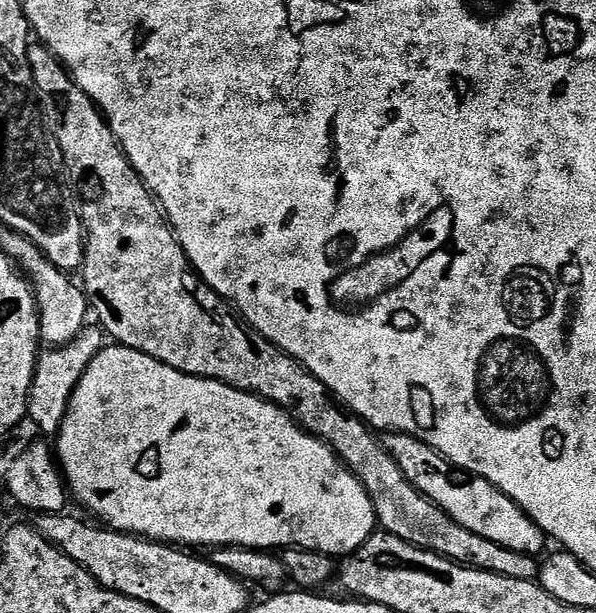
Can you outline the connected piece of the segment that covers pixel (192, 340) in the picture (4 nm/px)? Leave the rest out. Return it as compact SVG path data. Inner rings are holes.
M38 41L32 42L27 48L27 56L42 106L50 122L52 119L56 123L53 134L63 154L66 170L75 171L73 187L77 192L79 215L83 218L85 236L81 286L89 300L94 318L95 315L99 318L98 326L110 338L112 335L115 338L112 340L118 346L137 349L181 373L189 373L202 379L216 379L233 389L259 395L262 399L268 399L282 407L303 430L330 445L337 458L363 482L364 489L373 501L376 524L393 537L401 537L401 541L409 541L409 545L437 553L449 561L460 563L462 567L497 573L501 577L535 579L540 568L536 556L505 549L505 545L497 545L497 541L489 541L477 533L469 533L469 529L457 525L451 515L446 515L437 504L413 489L405 473L401 473L398 468L397 461L393 461L391 454L383 447L380 436L360 419L357 412L340 403L324 383L317 381L317 377L309 373L309 369L302 367L296 359L289 357L254 327L250 327L246 319L226 299L221 298L209 284L200 279L187 259L183 246L179 244L178 237L172 231L158 199L151 194L144 185L143 178L127 160L127 155L115 140L115 134L99 106L76 85L70 71L48 47Z

